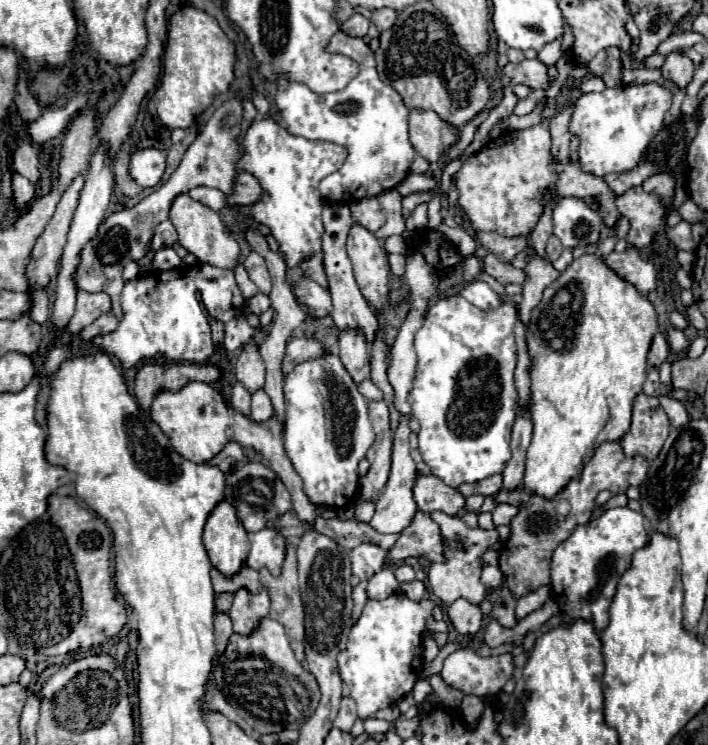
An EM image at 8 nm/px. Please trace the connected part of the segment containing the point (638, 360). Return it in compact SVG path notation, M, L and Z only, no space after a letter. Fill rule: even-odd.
M584 255L580 259L574 259L574 263L552 283L546 287L542 301L536 305L536 309L530 315L530 323L526 327L526 345L528 345L528 357L530 357L530 415L532 415L532 423L534 423L534 433L532 433L532 441L528 447L528 457L526 457L526 473L524 473L524 481L522 481L522 489L528 495L540 495L544 499L554 499L556 493L560 493L572 479L576 479L584 465L592 459L594 451L600 447L602 441L620 441L628 429L630 429L630 411L632 411L632 403L634 397L642 393L642 385L646 381L646 357L652 345L652 339L658 331L658 319L656 319L656 311L652 307L652 303L638 293L638 289L634 285L628 285L628 281L624 281L620 275L616 275L612 269L608 269L608 265L604 265L602 257L596 255Z

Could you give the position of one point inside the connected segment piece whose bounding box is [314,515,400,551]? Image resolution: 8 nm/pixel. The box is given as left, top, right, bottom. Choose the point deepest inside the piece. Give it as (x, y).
(348, 533)

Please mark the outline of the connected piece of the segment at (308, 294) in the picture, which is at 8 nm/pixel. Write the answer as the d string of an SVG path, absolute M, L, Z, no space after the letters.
M286 267L286 281L294 287L294 293L302 299L302 303L308 307L308 311L314 317L322 319L330 315L332 311L330 293L322 289L318 283L314 283L312 279L308 279L298 267Z

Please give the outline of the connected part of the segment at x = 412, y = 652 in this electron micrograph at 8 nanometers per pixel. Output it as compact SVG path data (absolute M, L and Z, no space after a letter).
M394 593L382 601L366 601L360 621L348 635L348 647L338 657L340 677L350 687L360 719L398 703L412 691L422 671L422 633L434 605L432 599L414 601L404 593Z

